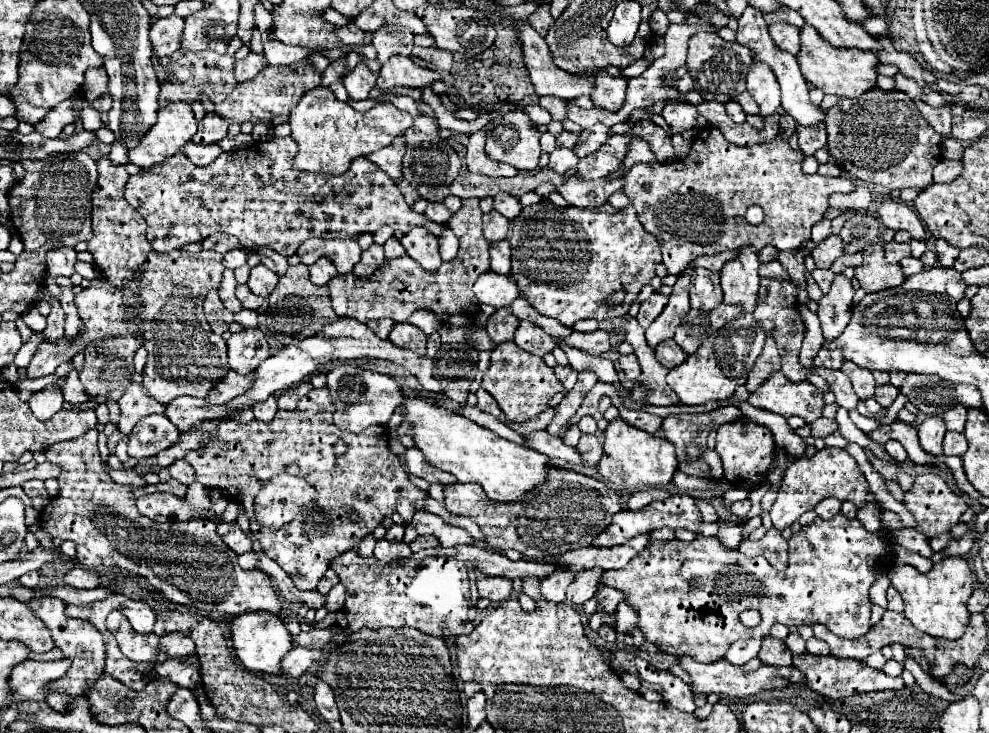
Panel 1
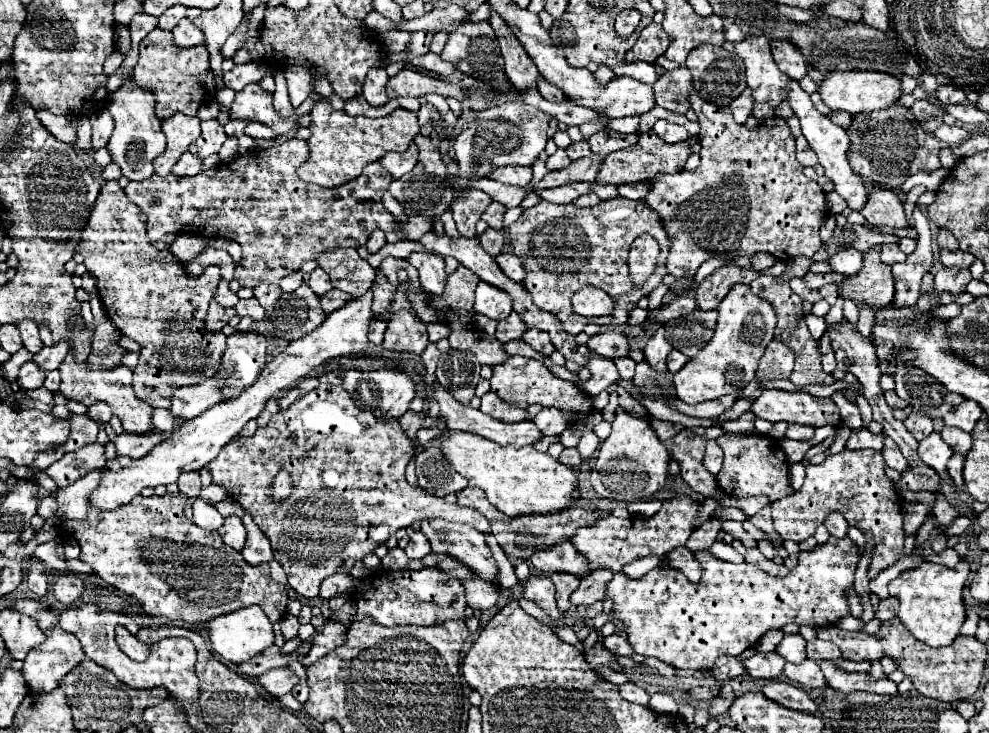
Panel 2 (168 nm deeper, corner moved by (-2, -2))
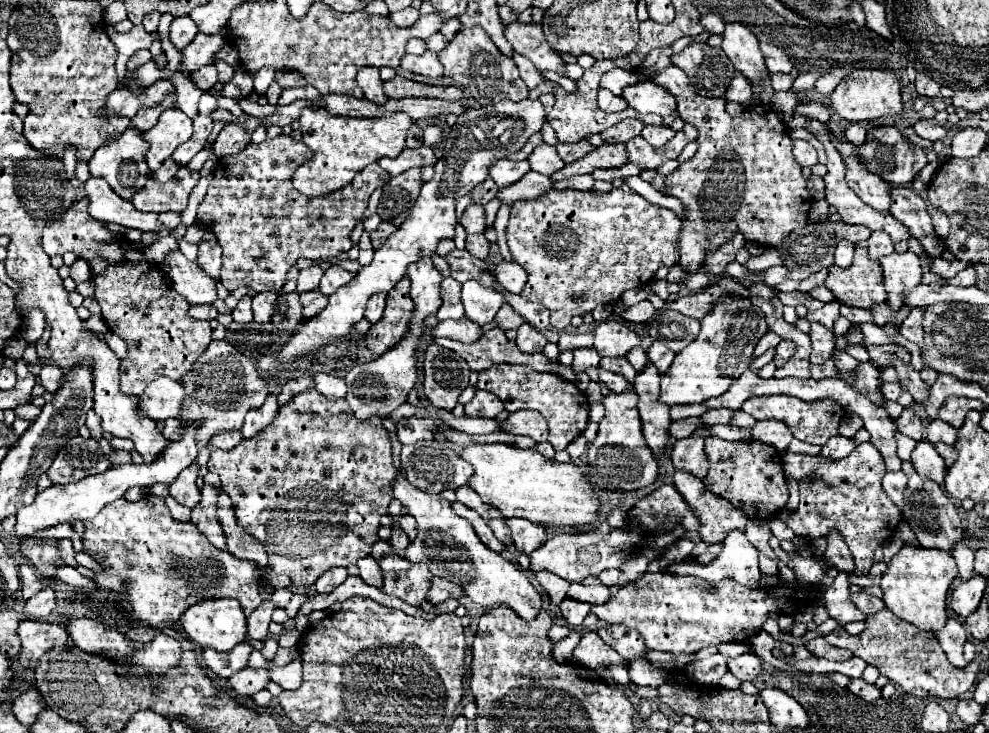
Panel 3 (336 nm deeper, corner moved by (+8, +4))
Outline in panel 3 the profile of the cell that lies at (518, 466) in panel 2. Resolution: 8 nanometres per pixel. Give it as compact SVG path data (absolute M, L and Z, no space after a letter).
M468 444L460 452L460 458L470 462L474 468L474 474L470 476L468 484L478 492L478 496L484 502L496 506L504 514L504 518L514 518L514 516L526 518L542 526L574 526L574 524L590 524L596 520L598 496L584 480L580 468L572 462L562 464L556 460L548 460L536 450L516 448L512 444Z

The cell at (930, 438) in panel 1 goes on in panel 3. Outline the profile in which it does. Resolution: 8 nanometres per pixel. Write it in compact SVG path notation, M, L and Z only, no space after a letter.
M920 440L916 444L916 448L912 452L912 464L922 478L930 478L930 480L938 482L940 486L944 484L944 476L946 476L944 458L940 458L940 454L936 452L932 442Z

